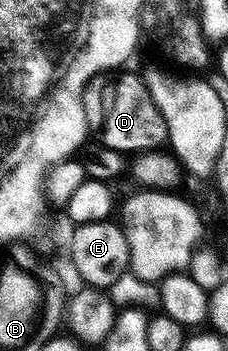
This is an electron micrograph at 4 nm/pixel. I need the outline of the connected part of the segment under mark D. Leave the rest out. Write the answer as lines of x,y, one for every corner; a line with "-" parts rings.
116,69
95,75
83,90
83,104
88,132
109,149
142,153
162,148
167,143
165,117
161,117
149,89
138,74
130,75
127,69

